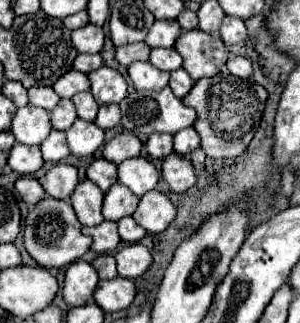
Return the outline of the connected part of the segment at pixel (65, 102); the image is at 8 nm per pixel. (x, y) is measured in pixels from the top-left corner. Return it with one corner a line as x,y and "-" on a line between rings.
61,99
57,107
51,111
51,125
53,129
59,129
59,131
69,129
75,119
77,119
77,111
71,99

